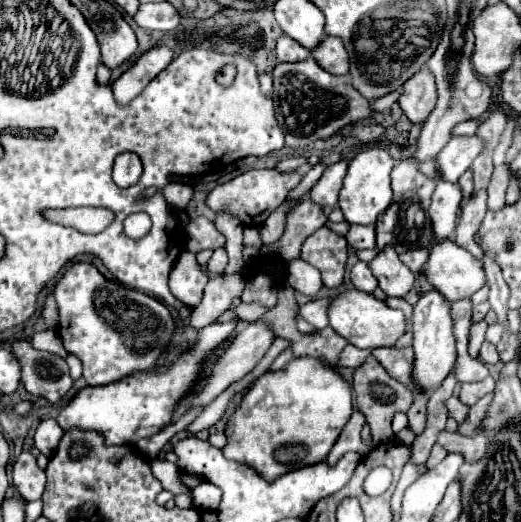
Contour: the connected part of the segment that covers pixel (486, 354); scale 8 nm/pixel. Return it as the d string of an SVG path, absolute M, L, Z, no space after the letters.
M484 342L482 348L480 348L480 360L482 360L484 364L498 364L500 358L498 358L496 346L490 344L490 342Z

